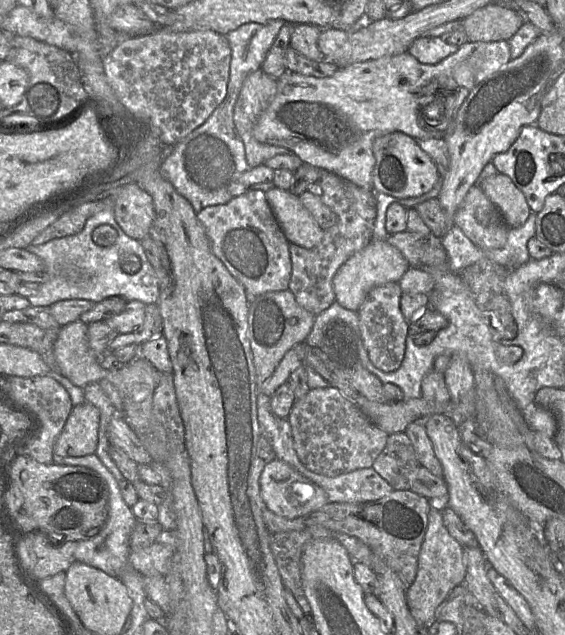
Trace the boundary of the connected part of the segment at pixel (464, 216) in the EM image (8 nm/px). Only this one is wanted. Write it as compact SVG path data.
M479 185L469 189L453 217L453 223L476 246L487 250L503 248L510 230L500 210Z

